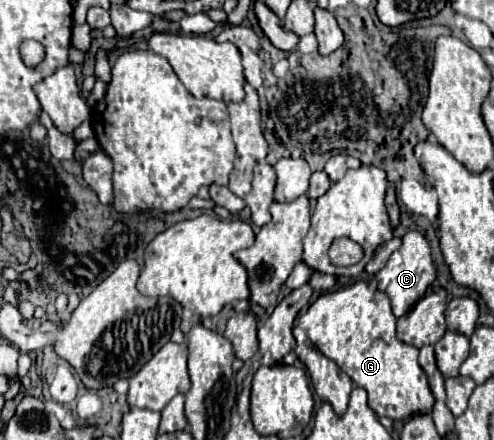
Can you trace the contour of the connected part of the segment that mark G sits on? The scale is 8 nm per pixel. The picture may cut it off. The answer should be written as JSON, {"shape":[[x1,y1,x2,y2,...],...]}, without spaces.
{"shape":[[357,281,345,289,339,289,335,293,321,295,315,303,309,305,305,313,299,315,299,327,307,333,311,343,331,361,335,361,341,371,345,371,357,387,363,387,367,391,369,407,379,417,389,417,393,421,403,421,411,417,413,413,429,413,433,407,433,395,429,391,427,375,417,363,419,349,401,343,395,337,395,315,391,313,389,297,381,291,371,291,369,283]]}

